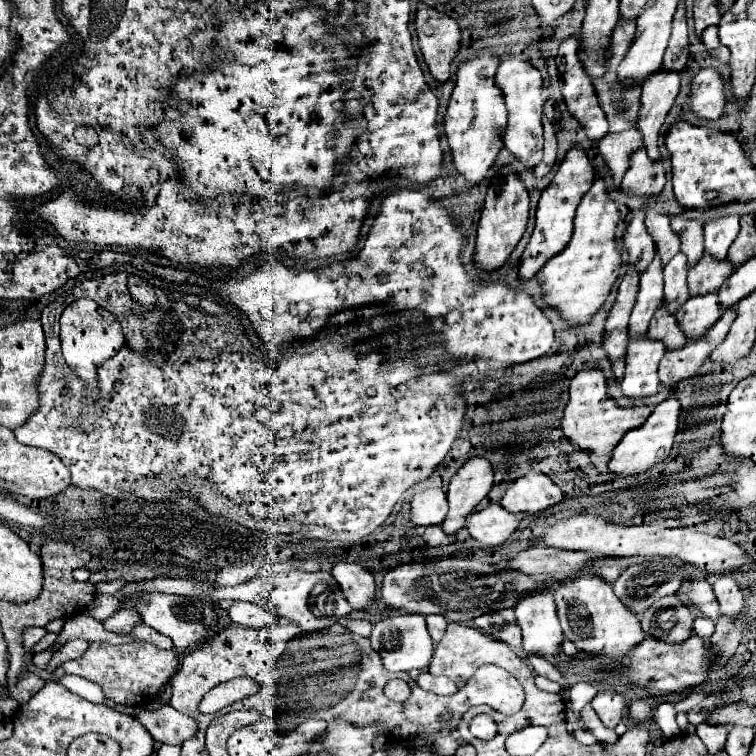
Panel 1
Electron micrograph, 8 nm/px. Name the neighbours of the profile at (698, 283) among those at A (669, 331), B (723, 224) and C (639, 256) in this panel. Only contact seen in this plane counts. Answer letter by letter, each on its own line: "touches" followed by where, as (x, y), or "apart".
A: apart
B: touches (714, 257)
C: apart

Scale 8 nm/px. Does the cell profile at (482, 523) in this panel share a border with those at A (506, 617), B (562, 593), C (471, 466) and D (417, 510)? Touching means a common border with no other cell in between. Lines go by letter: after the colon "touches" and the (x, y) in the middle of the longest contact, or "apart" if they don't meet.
A: apart
B: apart
C: touches (466, 519)
D: apart

